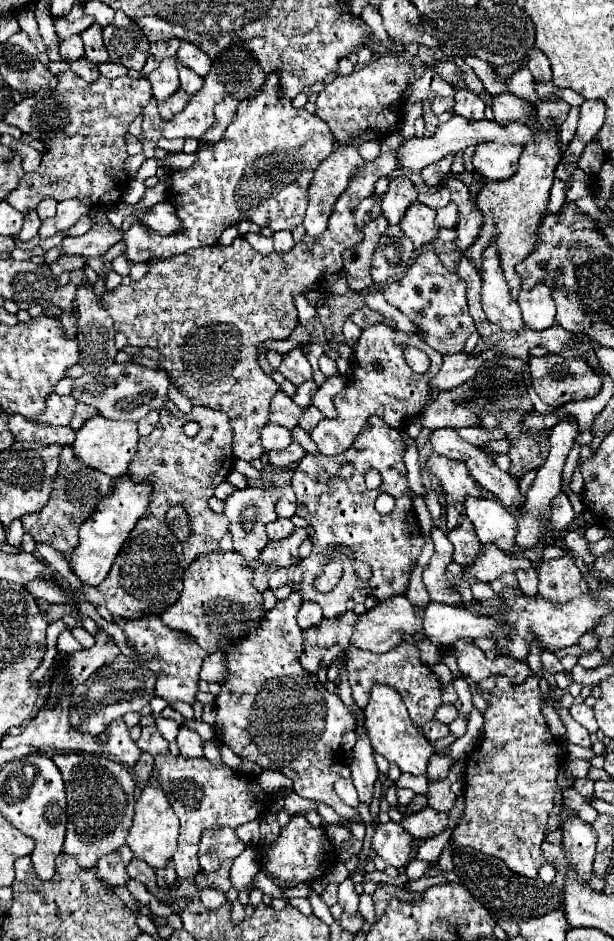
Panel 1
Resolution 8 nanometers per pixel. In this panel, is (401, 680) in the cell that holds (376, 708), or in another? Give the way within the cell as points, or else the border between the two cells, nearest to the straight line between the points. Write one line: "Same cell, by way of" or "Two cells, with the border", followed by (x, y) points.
Two cells, with the border (363, 709), (368, 703), (371, 687), (375, 683), (389, 684), (389, 687), (395, 688), (399, 692), (412, 722), (421, 729)

